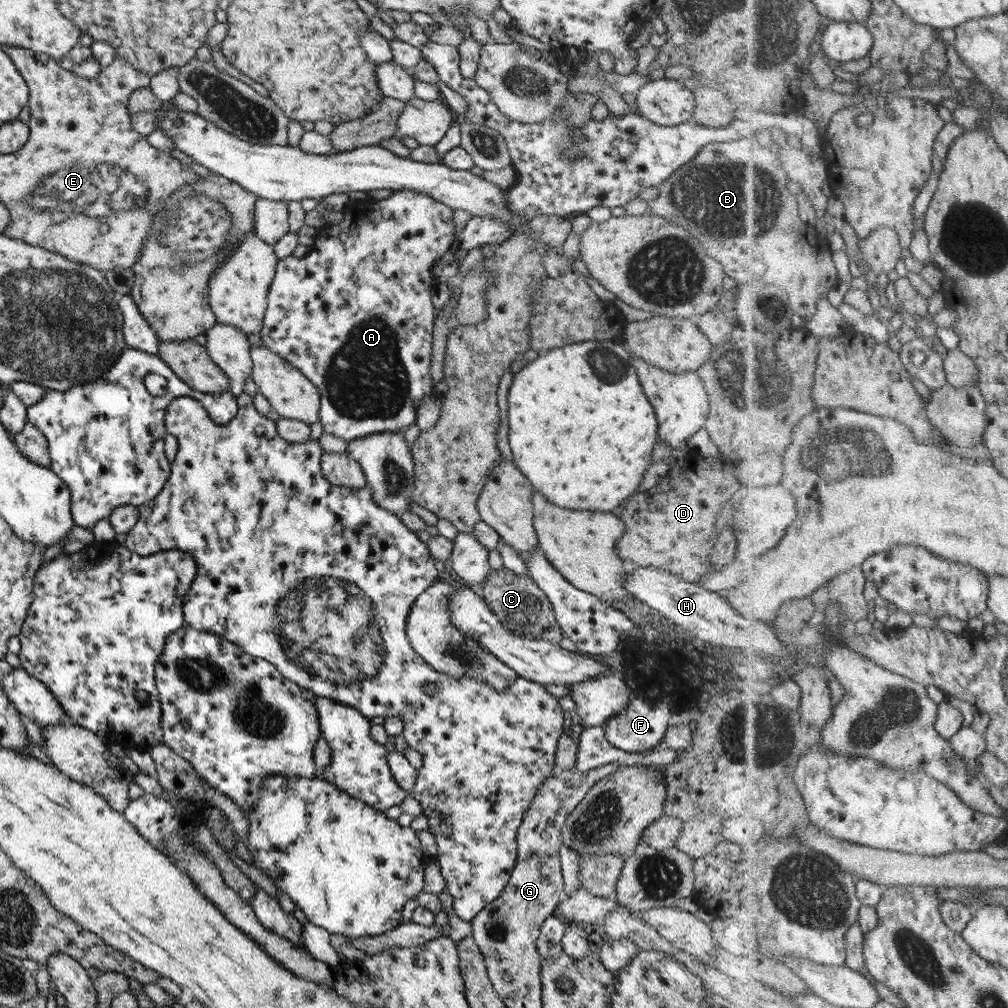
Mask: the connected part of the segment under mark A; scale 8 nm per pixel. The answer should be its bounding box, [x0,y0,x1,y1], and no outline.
[258,191,453,442]

